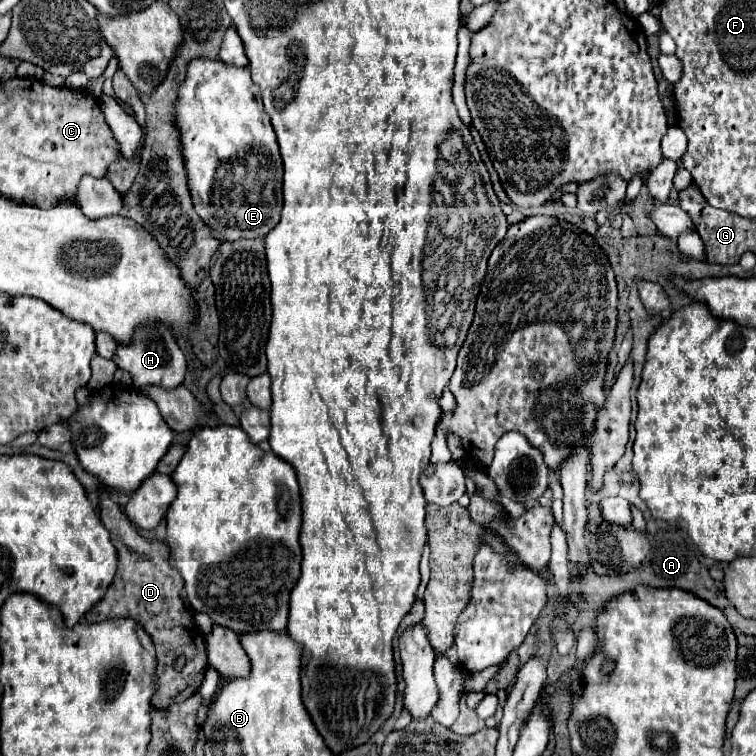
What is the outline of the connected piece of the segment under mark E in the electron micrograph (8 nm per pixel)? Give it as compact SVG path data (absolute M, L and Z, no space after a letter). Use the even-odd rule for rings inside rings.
M203 57L193 59L193 63L189 63L187 79L179 87L175 123L183 135L181 145L185 167L189 173L189 189L193 195L195 211L201 215L205 223L209 223L213 235L219 241L237 241L247 237L265 237L269 231L273 231L273 227L277 227L279 223L283 203L283 165L279 157L275 131L269 123L269 115L263 109L261 91L251 81L251 73L247 69L227 67L221 61L211 61Z

